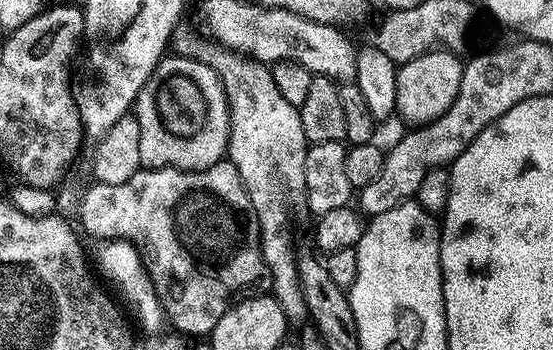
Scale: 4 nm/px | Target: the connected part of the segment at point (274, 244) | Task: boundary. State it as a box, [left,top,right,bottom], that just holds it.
[208,47,307,322]

